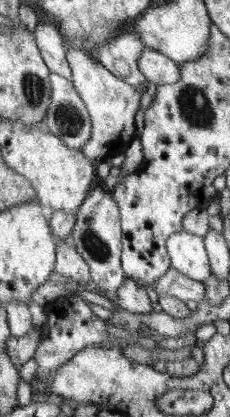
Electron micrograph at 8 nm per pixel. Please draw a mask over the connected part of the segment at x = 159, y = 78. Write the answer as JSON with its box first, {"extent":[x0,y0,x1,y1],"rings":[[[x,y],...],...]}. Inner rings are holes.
{"extent":[138,47,182,85],"rings":[[[146,47],[138,59],[141,73],[155,85],[176,84],[182,78],[182,66],[163,52]]]}

